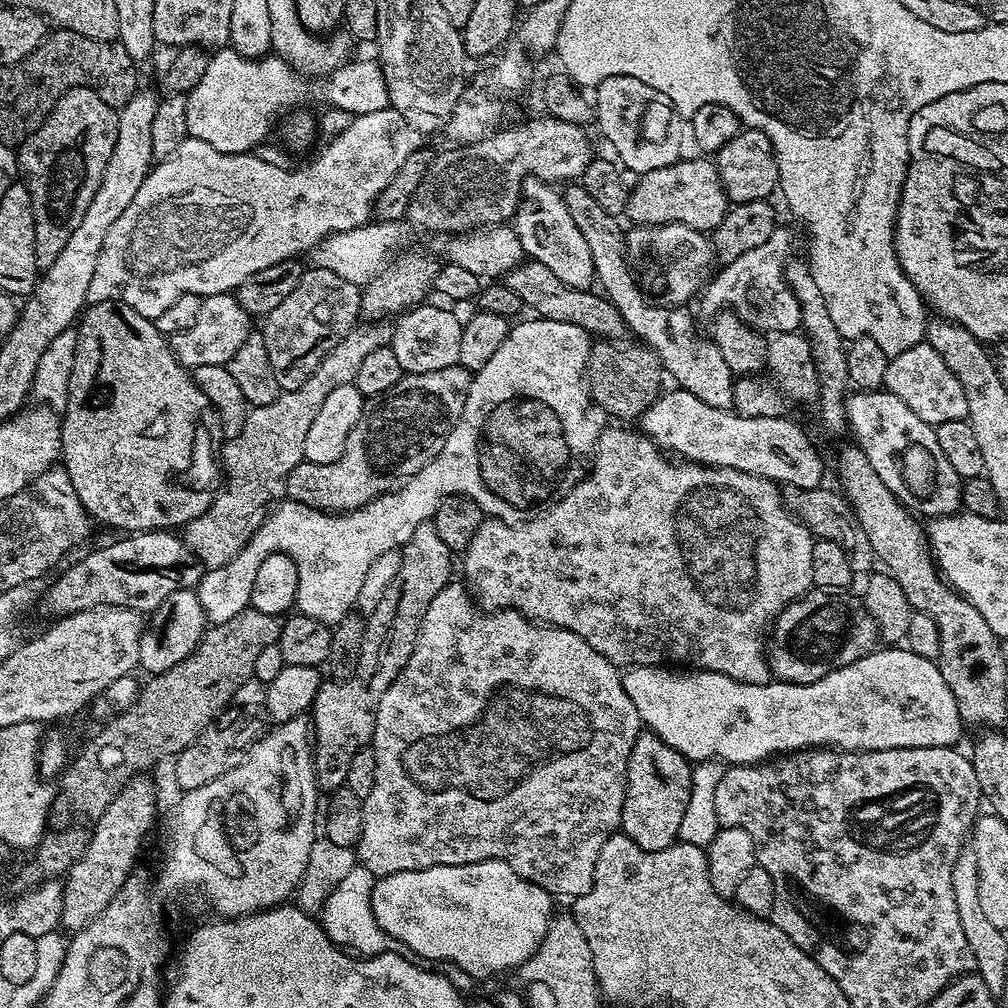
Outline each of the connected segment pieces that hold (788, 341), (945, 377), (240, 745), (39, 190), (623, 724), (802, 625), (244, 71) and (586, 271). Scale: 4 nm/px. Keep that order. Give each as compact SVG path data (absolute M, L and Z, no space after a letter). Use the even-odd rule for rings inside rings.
M799 331L778 332L768 340L768 363L766 365L766 376L772 380L760 380L759 375L739 377L732 385L732 403L735 411L742 416L783 416L786 409L784 403L793 400L796 404L808 404L817 399L820 394L820 375L816 364L812 360L812 344L807 336Z
M927 342L910 346L910 350L902 350L902 354L889 359L883 387L898 398L902 398L902 402L906 402L906 406L910 406L910 410L914 410L914 414L918 414L918 418L922 418L922 422L927 424L935 426L942 422L968 419L966 390L962 388L962 382L953 374L950 366L946 366L946 362L942 360L942 354L938 354L938 350L934 350L934 346L930 346Z
M253 678L238 686L238 694L234 694L232 703L216 716L216 720L186 750L175 757L176 784L180 790L189 792L198 786L206 786L206 782L214 782L222 774L234 770L244 761L252 745L264 735L266 725L269 723L266 710L265 685Z
M71 88L57 98L52 112L18 145L16 166L19 179L30 190L30 202L34 206L34 258L37 269L50 266L62 254L66 241L74 229L82 222L86 214L86 206L98 194L98 186L102 186L102 174L106 174L106 162L110 162L110 154L114 154L114 142L118 138L118 112L110 107L98 94L89 88Z
M449 582L445 588L438 590L434 602L430 602L426 618L422 618L422 626L418 630L418 642L414 642L414 654L410 654L406 666L398 674L398 678L394 678L390 690L382 694L382 702L376 708L376 725L370 745L376 763L374 790L363 797L359 863L381 877L402 870L426 870L430 866L443 864L462 866L483 860L505 860L510 870L542 886L542 890L546 890L554 898L585 896L592 888L594 870L602 846L620 828L624 791L628 781L628 759L641 731L640 715L638 710L634 710L634 702L630 702L630 694L626 694L617 665L598 654L594 646L578 638L578 634L570 630L529 620L520 612L492 610L485 614L463 583Z
M816 590L807 598L801 598L788 605L782 613L784 629L780 636L771 637L766 648L768 665L773 677L785 684L813 684L818 678L826 678L834 670L842 666L850 666L850 662L858 662L866 654L875 652L878 647L878 625L875 618L864 608L864 605L852 594L837 594L832 590Z
M231 46L211 53L202 82L187 93L186 126L191 139L210 142L226 154L251 153L269 138L272 119L283 117L308 96L309 81L282 57L269 54L259 60L240 56Z
M529 177L522 185L520 205L516 207L514 227L518 242L531 259L537 260L560 278L566 286L591 289L596 279L594 262L577 223L570 216L563 195L553 185L537 178Z

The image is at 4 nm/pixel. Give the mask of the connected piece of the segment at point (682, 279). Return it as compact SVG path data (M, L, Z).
M638 224L629 227L626 232L627 239L627 259L644 260L644 278L645 285L653 284L656 288L664 291L664 296L669 305L684 306L692 295L699 293L707 285L710 277L713 275L714 267L717 263L716 253L713 249L711 239L705 233L694 230L690 226L681 224Z

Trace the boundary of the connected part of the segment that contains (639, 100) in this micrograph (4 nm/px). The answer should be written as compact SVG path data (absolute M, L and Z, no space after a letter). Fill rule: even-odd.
M611 76L594 89L594 124L612 143L615 159L633 174L670 166L681 159L680 143L686 140L686 128L672 103L654 86L629 76Z

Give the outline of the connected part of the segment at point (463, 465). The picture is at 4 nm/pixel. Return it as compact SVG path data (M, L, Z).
M541 318L513 323L506 338L494 355L476 371L460 415L460 421L450 430L442 450L418 474L405 480L399 488L384 492L360 508L347 512L322 512L299 504L296 500L283 499L269 512L262 526L246 542L241 552L221 568L209 568L200 577L194 591L206 614L209 625L221 624L232 616L232 588L247 589L250 570L270 554L286 554L298 566L298 594L295 611L323 624L334 626L343 616L356 607L358 589L378 554L395 552L418 530L429 523L438 506L447 496L468 496L482 509L485 517L500 520L503 524L527 524L547 512L565 496L578 481L584 479L598 438L606 427L606 414L602 406L592 399L586 387L588 355L593 337L582 326L570 322L554 322Z

